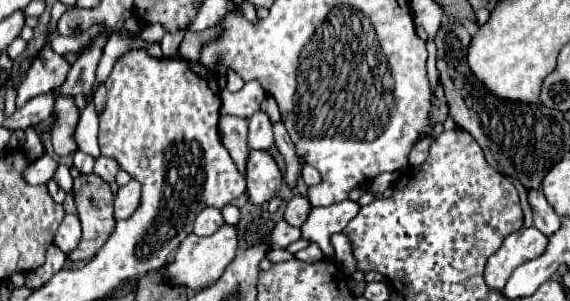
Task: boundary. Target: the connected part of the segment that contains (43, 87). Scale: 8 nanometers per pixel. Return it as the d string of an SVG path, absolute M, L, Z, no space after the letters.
M45 45L17 89L16 107L22 107L25 101L37 95L57 93L57 89L65 83L67 73L69 63L61 55L57 55L49 45Z

